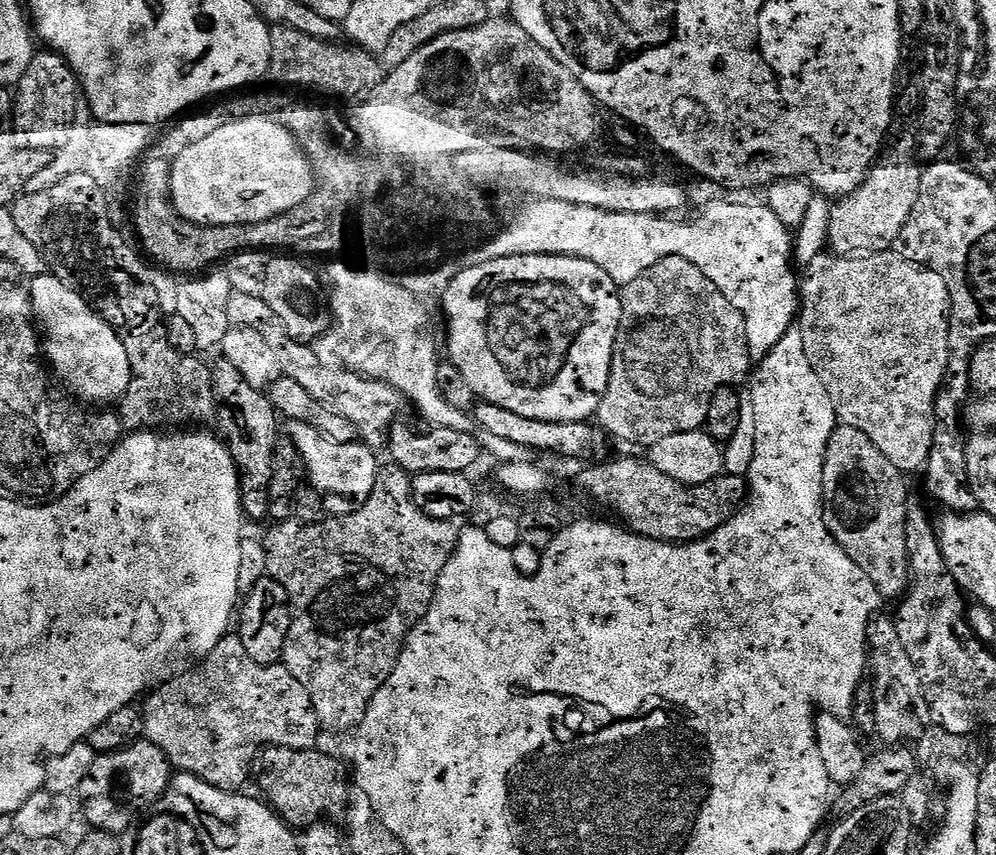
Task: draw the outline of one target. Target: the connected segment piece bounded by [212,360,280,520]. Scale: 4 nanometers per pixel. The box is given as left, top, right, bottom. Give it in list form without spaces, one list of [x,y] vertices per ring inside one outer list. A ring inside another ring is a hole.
[[[219,360],[213,363],[212,369],[216,399],[222,409],[218,416],[218,422],[222,424],[220,432],[233,467],[236,466],[241,474],[238,477],[241,511],[254,520],[266,520],[269,517],[269,486],[273,478],[276,443],[280,439],[279,415],[269,395],[248,383],[230,362]]]

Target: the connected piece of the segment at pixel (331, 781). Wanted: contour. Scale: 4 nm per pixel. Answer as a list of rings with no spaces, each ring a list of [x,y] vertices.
[[[265,748],[258,756],[258,776],[260,772],[260,788],[263,799],[267,801],[273,812],[293,830],[305,830],[314,824],[327,821],[330,816],[345,815],[350,785],[350,768],[340,760],[327,756],[321,750],[306,748]]]

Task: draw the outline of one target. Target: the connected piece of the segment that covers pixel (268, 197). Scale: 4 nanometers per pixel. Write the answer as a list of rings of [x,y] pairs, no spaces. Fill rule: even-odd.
[[[251,116],[250,118],[242,118],[242,122],[230,122],[230,126],[221,126],[215,134],[207,136],[202,142],[198,142],[198,146],[190,146],[190,150],[182,150],[182,154],[171,161],[170,164],[170,199],[177,215],[189,220],[191,224],[201,226],[243,226],[245,224],[260,224],[264,220],[273,219],[275,216],[286,214],[290,210],[294,210],[298,206],[302,206],[302,202],[306,202],[312,197],[313,192],[318,187],[318,172],[314,167],[313,161],[310,159],[309,153],[305,152],[304,145],[296,139],[296,135],[290,130],[286,130],[278,122],[274,122],[268,116]]]

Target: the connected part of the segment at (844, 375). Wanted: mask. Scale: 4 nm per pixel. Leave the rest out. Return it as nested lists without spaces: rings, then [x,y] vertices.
[[[892,250],[854,256],[823,254],[814,258],[802,272],[802,313],[798,318],[798,329],[810,362],[821,378],[823,385],[826,386],[826,390],[829,391],[830,399],[836,411],[837,421],[841,425],[844,424],[862,430],[874,442],[874,445],[878,446],[878,449],[882,450],[882,453],[890,458],[890,462],[905,474],[916,471],[919,473],[925,467],[931,444],[934,442],[935,426],[937,424],[935,414],[936,395],[944,381],[944,370],[948,362],[945,308],[946,304],[942,299],[940,275],[934,270],[923,268],[921,264],[910,262],[904,255],[897,254]]]

